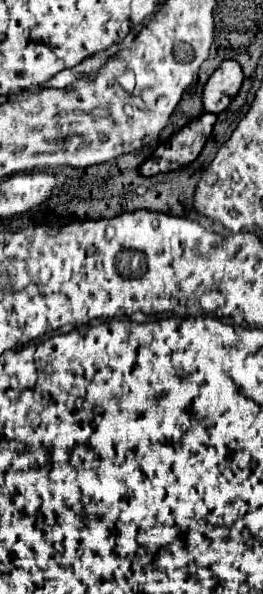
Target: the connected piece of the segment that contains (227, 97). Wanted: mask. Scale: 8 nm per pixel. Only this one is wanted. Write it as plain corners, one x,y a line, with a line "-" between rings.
224,61
204,87
204,109
208,113
222,113
238,95
244,83
242,67
236,61

